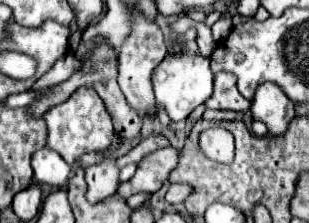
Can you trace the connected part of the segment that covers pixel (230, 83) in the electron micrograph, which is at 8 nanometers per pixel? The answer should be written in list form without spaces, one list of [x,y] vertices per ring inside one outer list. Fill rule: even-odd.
[[[229,72],[215,74],[215,90],[205,104],[207,108],[237,110],[237,112],[247,112],[251,106],[251,102],[239,94],[235,78],[229,76]]]

